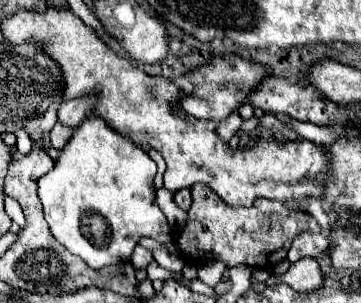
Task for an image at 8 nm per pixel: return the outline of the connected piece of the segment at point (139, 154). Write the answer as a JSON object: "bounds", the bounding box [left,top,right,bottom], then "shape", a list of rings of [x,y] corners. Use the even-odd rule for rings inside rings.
{"bounds":[39,117,171,269],"shape":[[[87,117],[85,123],[75,129],[61,155],[55,159],[53,171],[39,179],[39,199],[43,203],[45,219],[53,237],[93,269],[129,261],[141,237],[153,237],[161,243],[171,241],[171,227],[167,217],[155,201],[155,173],[155,161],[141,147],[133,145],[131,139],[117,135],[103,119]]]}

